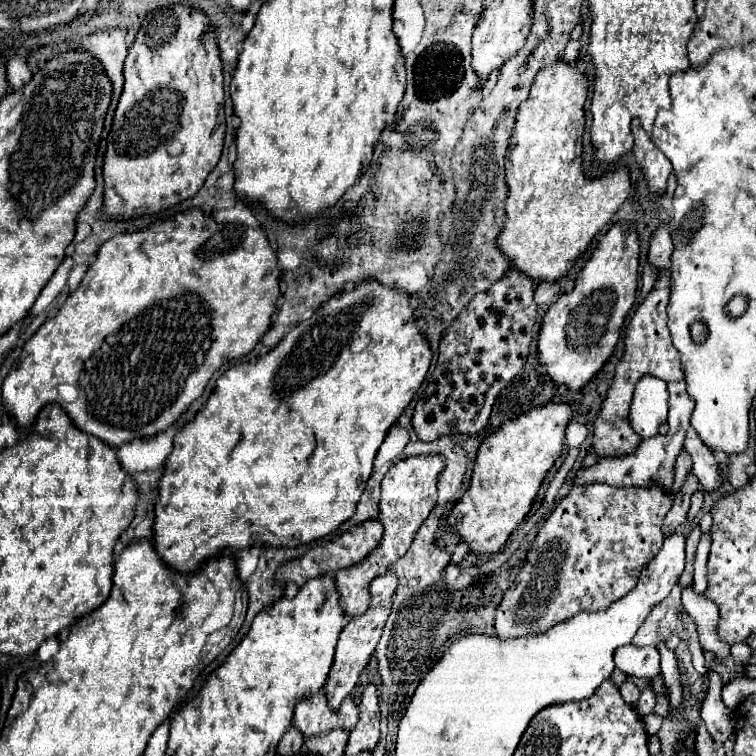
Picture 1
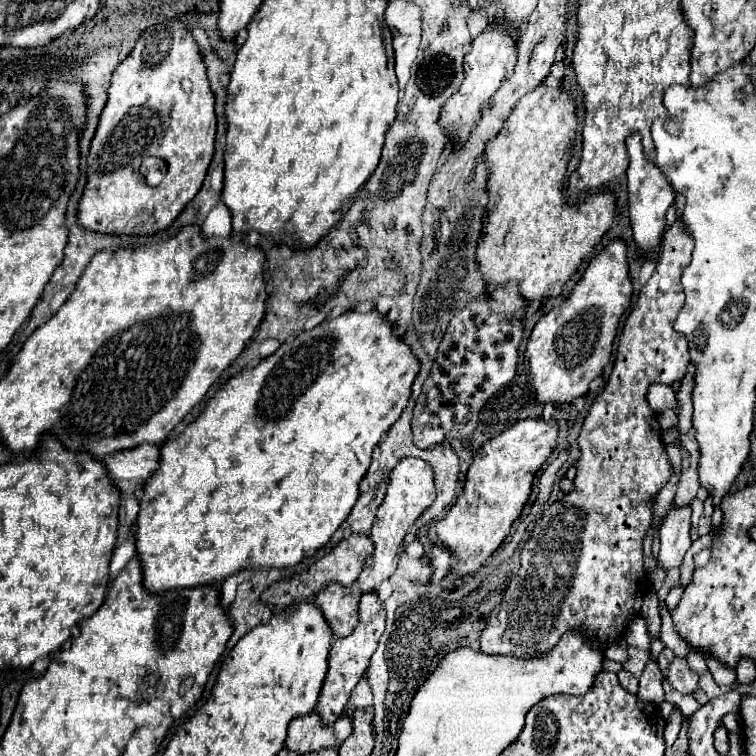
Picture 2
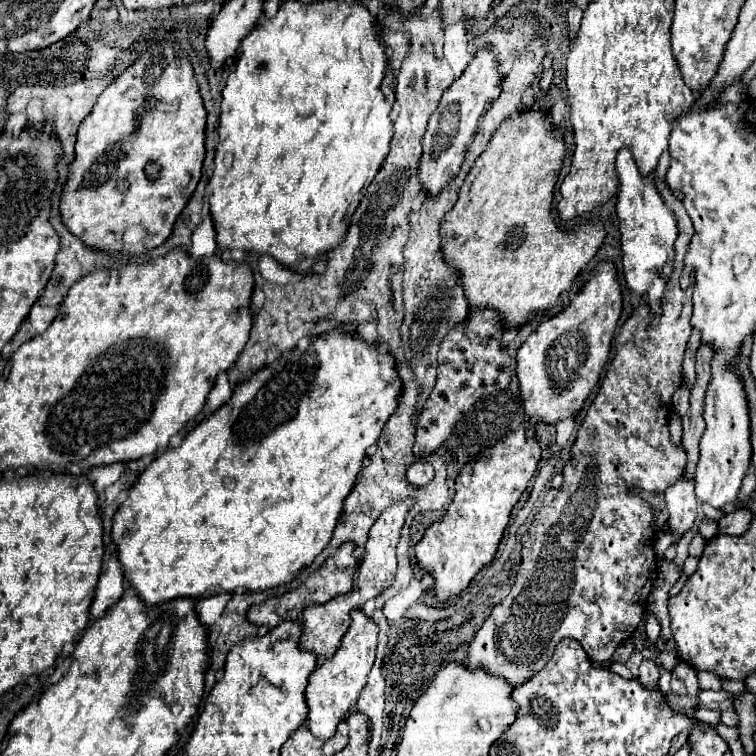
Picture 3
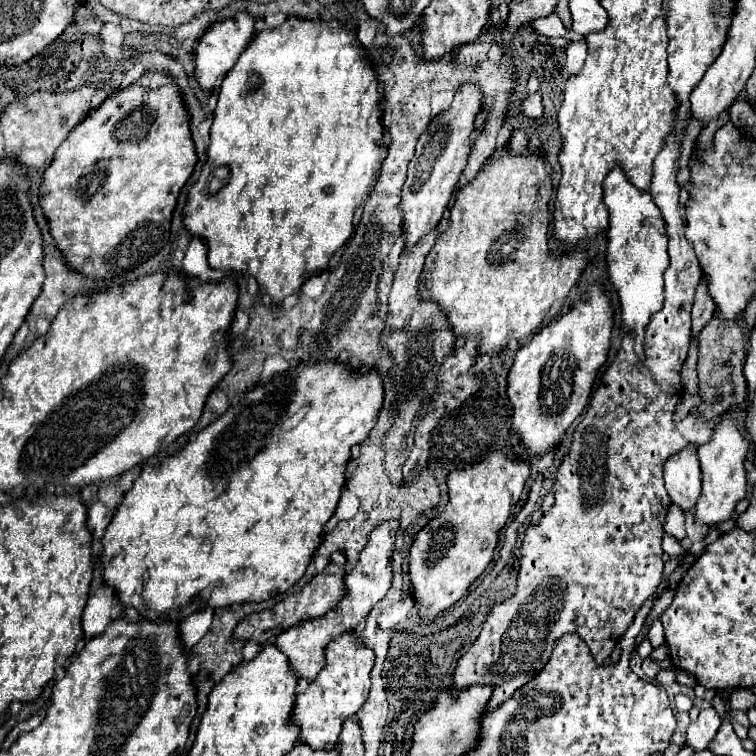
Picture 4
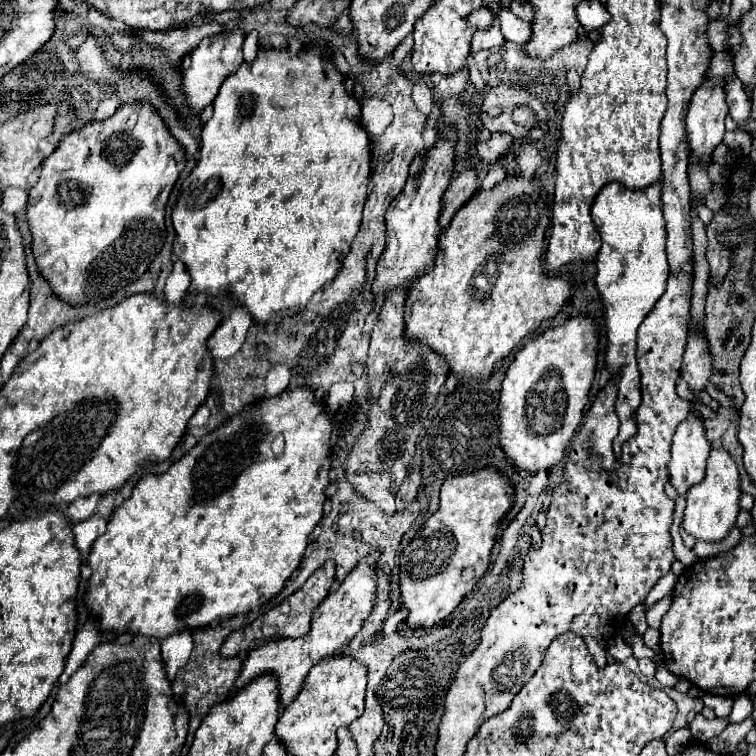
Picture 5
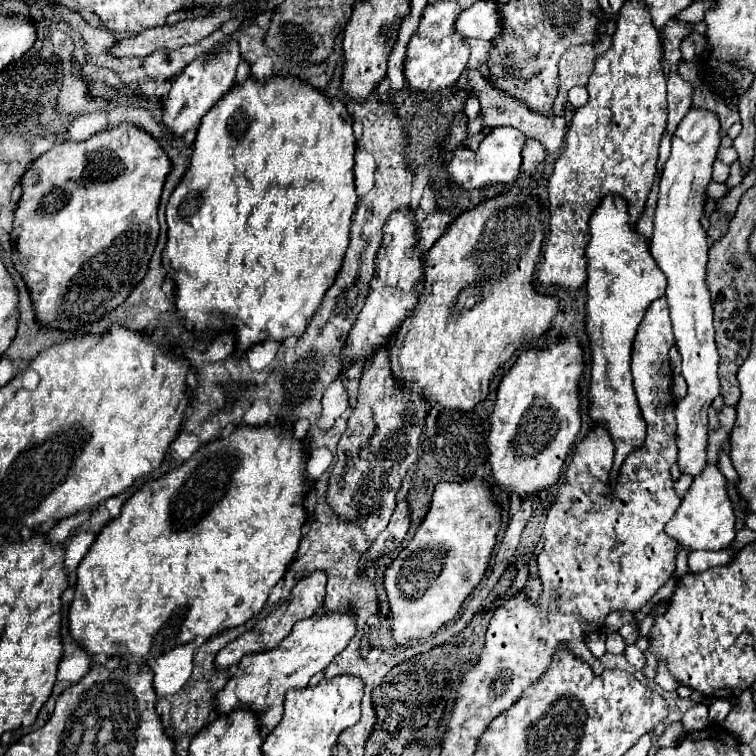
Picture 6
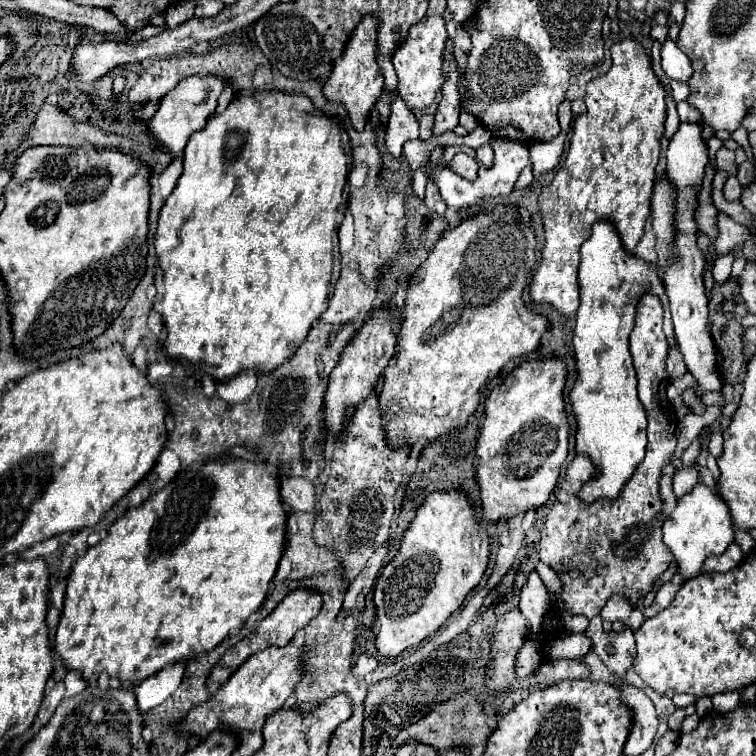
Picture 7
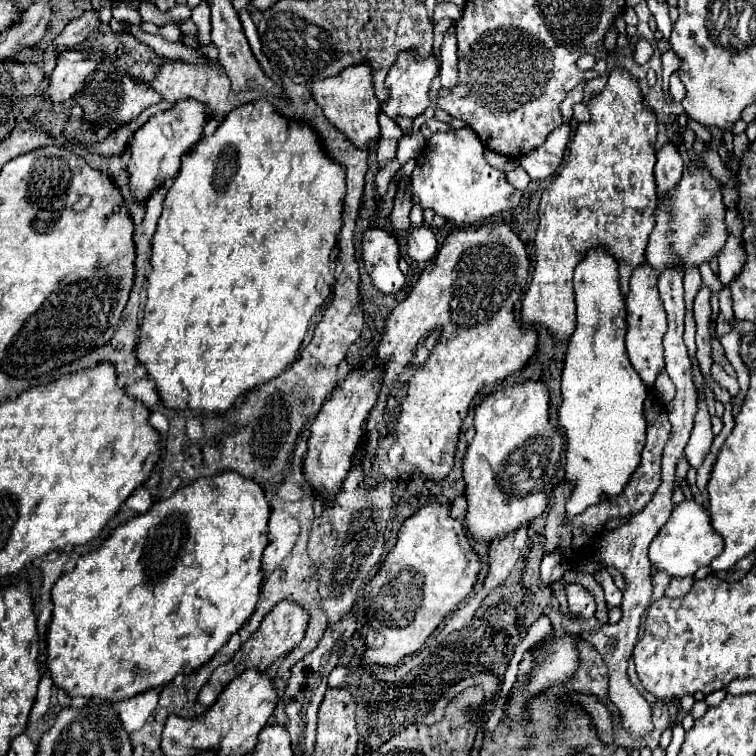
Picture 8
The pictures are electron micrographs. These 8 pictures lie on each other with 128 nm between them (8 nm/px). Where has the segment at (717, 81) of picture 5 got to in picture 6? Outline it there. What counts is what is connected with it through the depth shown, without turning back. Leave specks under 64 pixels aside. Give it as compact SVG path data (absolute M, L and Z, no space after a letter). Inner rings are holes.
M692 106L672 136L672 154L660 176L654 234L650 242L650 252L668 278L666 298L670 306L676 346L682 356L682 376L688 384L686 398L682 398L676 404L678 466L680 472L688 476L698 476L706 466L706 450L708 450L706 410L710 408L712 400L718 396L720 390L720 382L716 374L718 352L714 344L712 304L704 282L706 262L708 262L708 242L704 228L700 226L700 216L704 214L704 190L710 182L712 164L716 160L718 146L720 146L718 116L710 110Z

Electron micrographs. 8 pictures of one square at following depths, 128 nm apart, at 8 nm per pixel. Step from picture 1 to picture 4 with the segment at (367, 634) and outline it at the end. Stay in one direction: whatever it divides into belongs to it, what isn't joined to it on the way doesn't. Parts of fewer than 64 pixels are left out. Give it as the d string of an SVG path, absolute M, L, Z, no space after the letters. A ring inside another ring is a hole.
M344 632L326 648L326 666L322 672L296 696L292 720L300 726L300 740L316 750L332 750L346 718L354 716L370 690L370 670L374 666L374 652L364 646L356 632Z

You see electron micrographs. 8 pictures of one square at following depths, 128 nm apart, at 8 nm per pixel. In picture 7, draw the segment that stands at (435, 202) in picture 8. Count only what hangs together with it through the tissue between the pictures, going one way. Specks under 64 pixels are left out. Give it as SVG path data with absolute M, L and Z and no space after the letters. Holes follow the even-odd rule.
M492 138L490 140L490 146L494 150L494 164L490 168L484 168L480 166L478 168L478 176L476 180L466 180L462 176L458 176L456 172L450 170L450 160L458 154L458 152L466 152L468 156L476 156L476 152L468 146L446 146L444 148L444 160L446 160L446 166L442 168L434 168L432 164L428 166L426 174L428 178L434 180L434 184L438 186L440 194L442 194L442 200L448 204L448 208L454 208L454 210L460 210L460 208L468 208L468 206L476 206L476 204L482 204L486 198L494 198L494 196L508 196L512 190L514 190L514 184L522 172L522 168L528 164L528 146L518 142L518 140L506 140L506 138Z

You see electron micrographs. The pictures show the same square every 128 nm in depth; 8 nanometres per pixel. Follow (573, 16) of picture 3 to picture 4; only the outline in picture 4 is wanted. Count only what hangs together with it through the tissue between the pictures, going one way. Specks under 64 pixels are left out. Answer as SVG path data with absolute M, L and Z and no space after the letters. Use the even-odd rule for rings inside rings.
M570 42L566 46L566 68L568 72L578 72L586 60L586 42Z

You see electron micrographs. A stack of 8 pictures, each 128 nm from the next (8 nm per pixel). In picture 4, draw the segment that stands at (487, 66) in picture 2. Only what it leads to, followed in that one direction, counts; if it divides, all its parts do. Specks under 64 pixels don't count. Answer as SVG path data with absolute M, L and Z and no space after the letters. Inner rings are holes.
M466 82L454 94L448 110L432 118L426 132L418 138L416 154L408 164L408 178L402 188L402 212L404 212L404 242L416 244L426 232L438 226L442 212L446 210L454 184L460 180L466 160L470 156L470 136L476 130L474 120L482 110L482 88L476 82Z

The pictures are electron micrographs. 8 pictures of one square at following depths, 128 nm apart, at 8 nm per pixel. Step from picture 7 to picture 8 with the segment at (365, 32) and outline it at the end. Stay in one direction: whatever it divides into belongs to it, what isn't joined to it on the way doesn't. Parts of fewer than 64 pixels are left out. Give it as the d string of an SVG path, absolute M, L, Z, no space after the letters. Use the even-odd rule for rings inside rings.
M368 62L354 64L344 68L340 74L332 78L324 78L314 82L312 88L314 100L322 108L324 116L332 126L336 126L340 132L344 132L358 148L370 146L380 138L380 126L378 126L378 112L380 112L380 102L374 92L372 84L372 70Z

